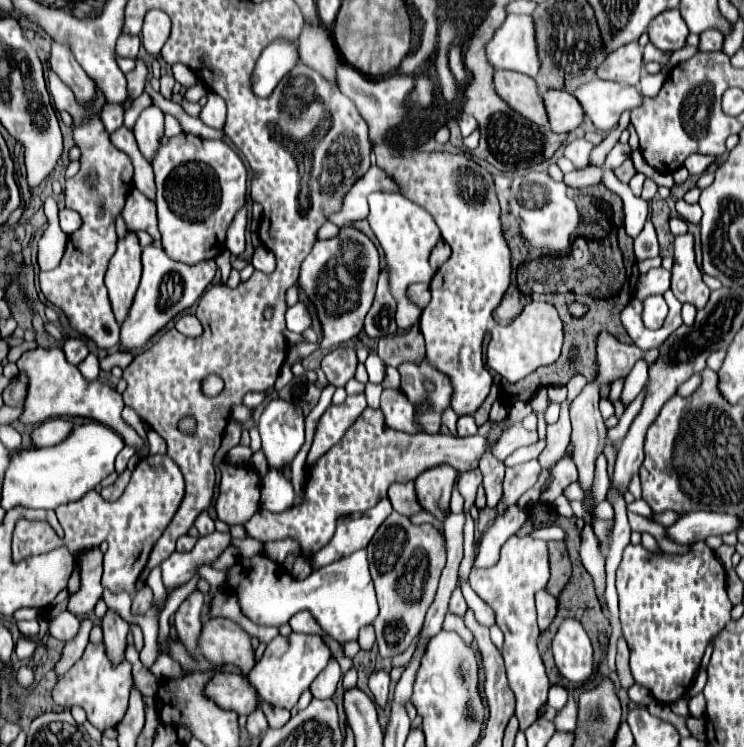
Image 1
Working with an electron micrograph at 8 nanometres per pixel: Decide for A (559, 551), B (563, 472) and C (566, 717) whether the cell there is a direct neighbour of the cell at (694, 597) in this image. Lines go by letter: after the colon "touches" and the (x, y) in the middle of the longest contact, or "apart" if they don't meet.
A: apart
B: apart
C: apart

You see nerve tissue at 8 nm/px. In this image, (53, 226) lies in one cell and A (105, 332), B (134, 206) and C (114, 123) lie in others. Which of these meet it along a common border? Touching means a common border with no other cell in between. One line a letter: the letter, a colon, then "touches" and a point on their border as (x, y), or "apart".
A: touches (61, 258)
B: apart
C: apart

